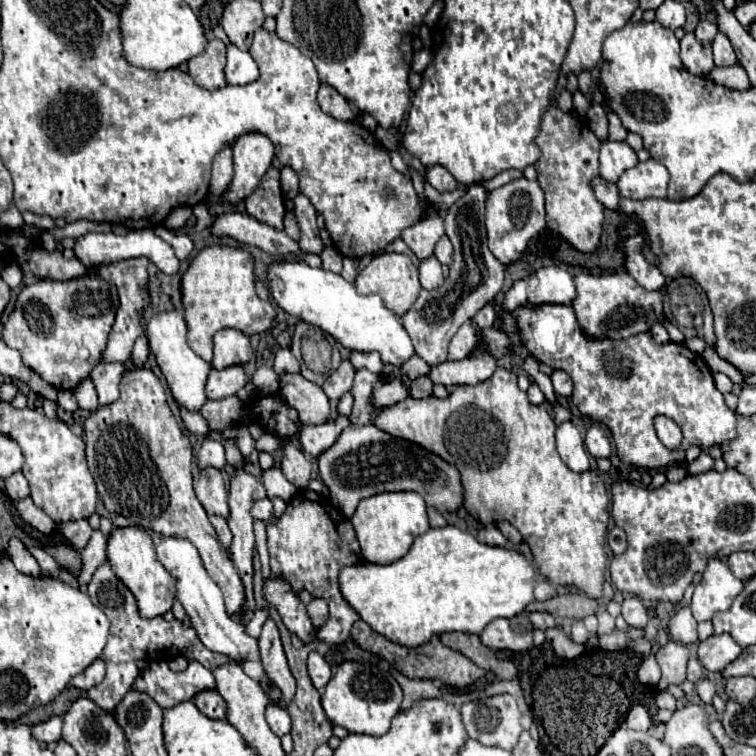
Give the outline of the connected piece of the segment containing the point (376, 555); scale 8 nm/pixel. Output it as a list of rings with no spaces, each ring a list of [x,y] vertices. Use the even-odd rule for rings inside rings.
[[[396,491],[396,493],[378,493],[374,497],[368,497],[360,501],[356,513],[350,517],[356,539],[362,549],[362,557],[370,563],[388,565],[398,559],[402,559],[414,537],[426,533],[430,529],[428,515],[426,515],[426,503],[424,499],[414,491]]]

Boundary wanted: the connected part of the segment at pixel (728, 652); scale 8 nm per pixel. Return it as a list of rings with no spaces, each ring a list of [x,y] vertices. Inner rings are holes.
[[[710,635],[698,647],[698,657],[708,671],[722,671],[742,653],[742,647],[728,635]]]

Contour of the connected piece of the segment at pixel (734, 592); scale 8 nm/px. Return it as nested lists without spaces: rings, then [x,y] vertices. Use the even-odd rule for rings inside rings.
[[[710,559],[702,581],[694,589],[692,613],[696,621],[708,621],[714,611],[728,611],[732,601],[744,591],[744,581],[740,581],[726,559]]]

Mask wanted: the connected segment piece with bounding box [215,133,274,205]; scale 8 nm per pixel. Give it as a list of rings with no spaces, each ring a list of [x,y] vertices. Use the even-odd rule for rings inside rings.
[[[248,133],[238,137],[232,145],[234,151],[234,177],[230,187],[220,196],[215,196],[216,203],[240,203],[256,191],[262,177],[272,165],[274,147],[266,135]]]

